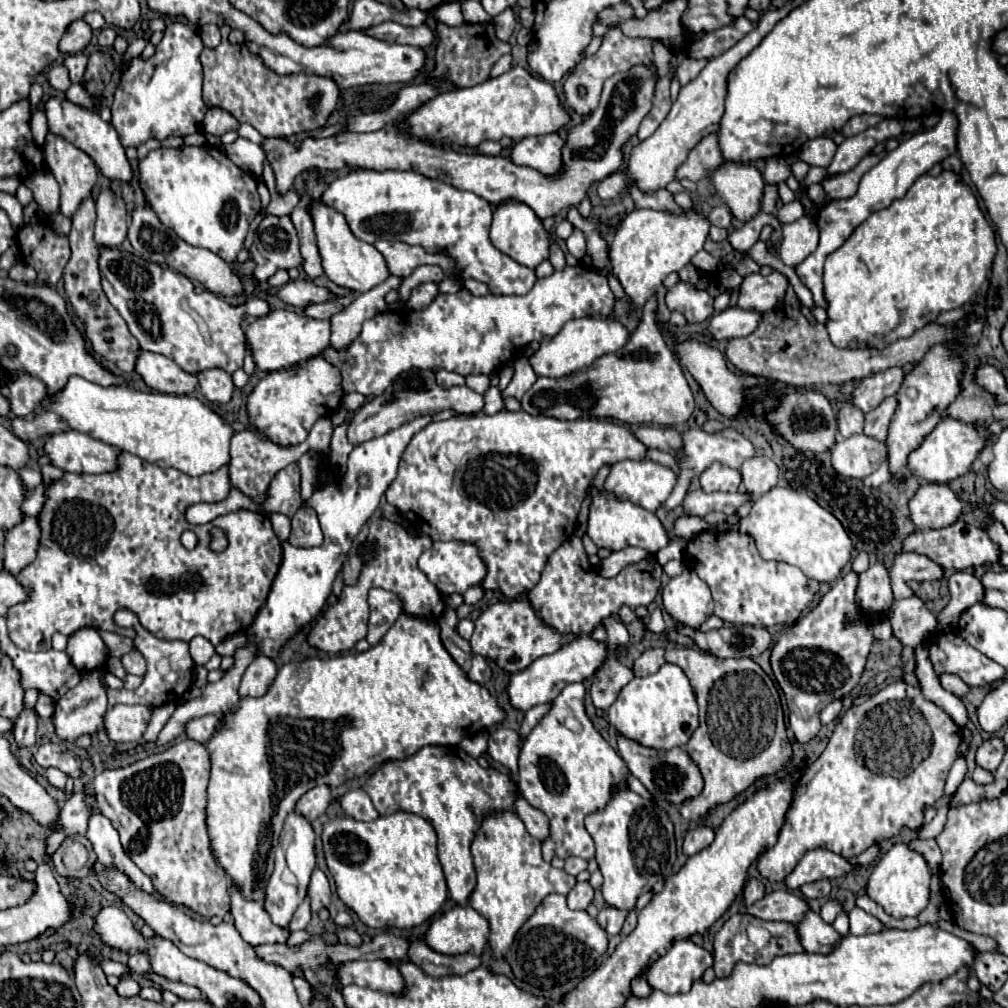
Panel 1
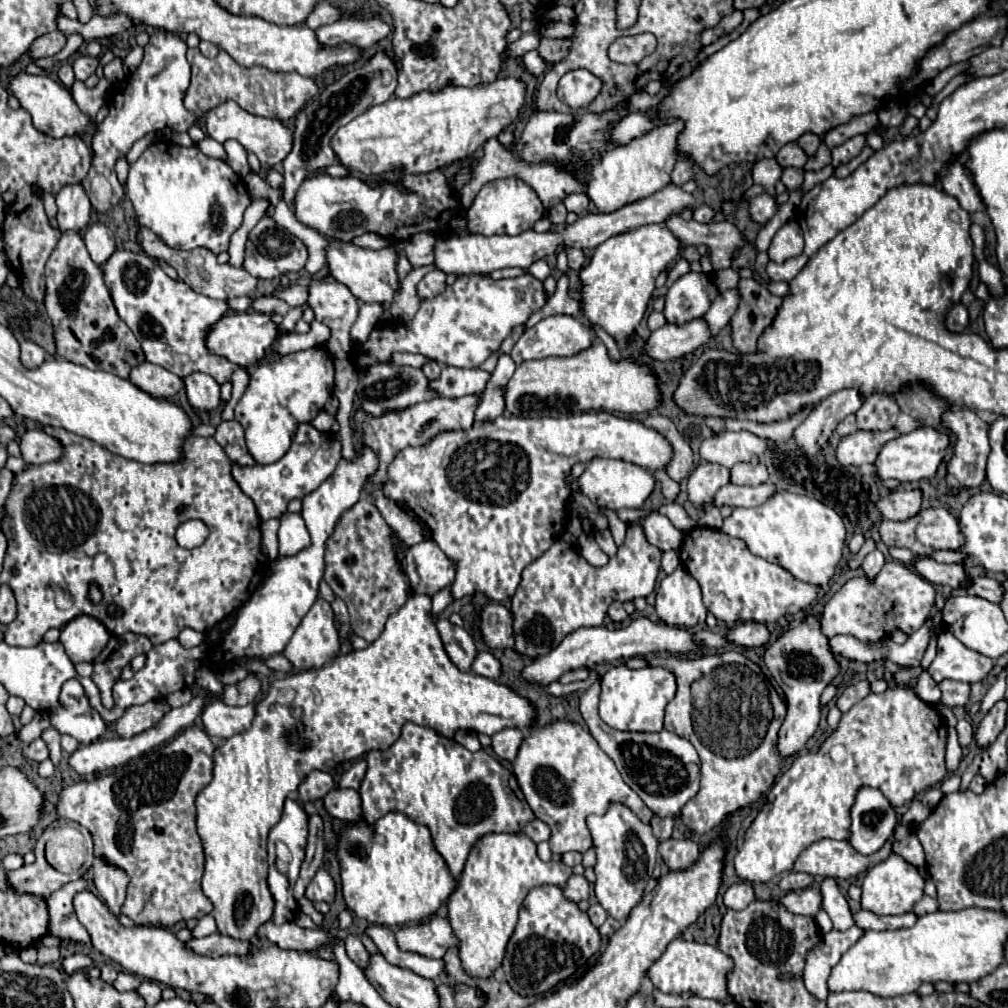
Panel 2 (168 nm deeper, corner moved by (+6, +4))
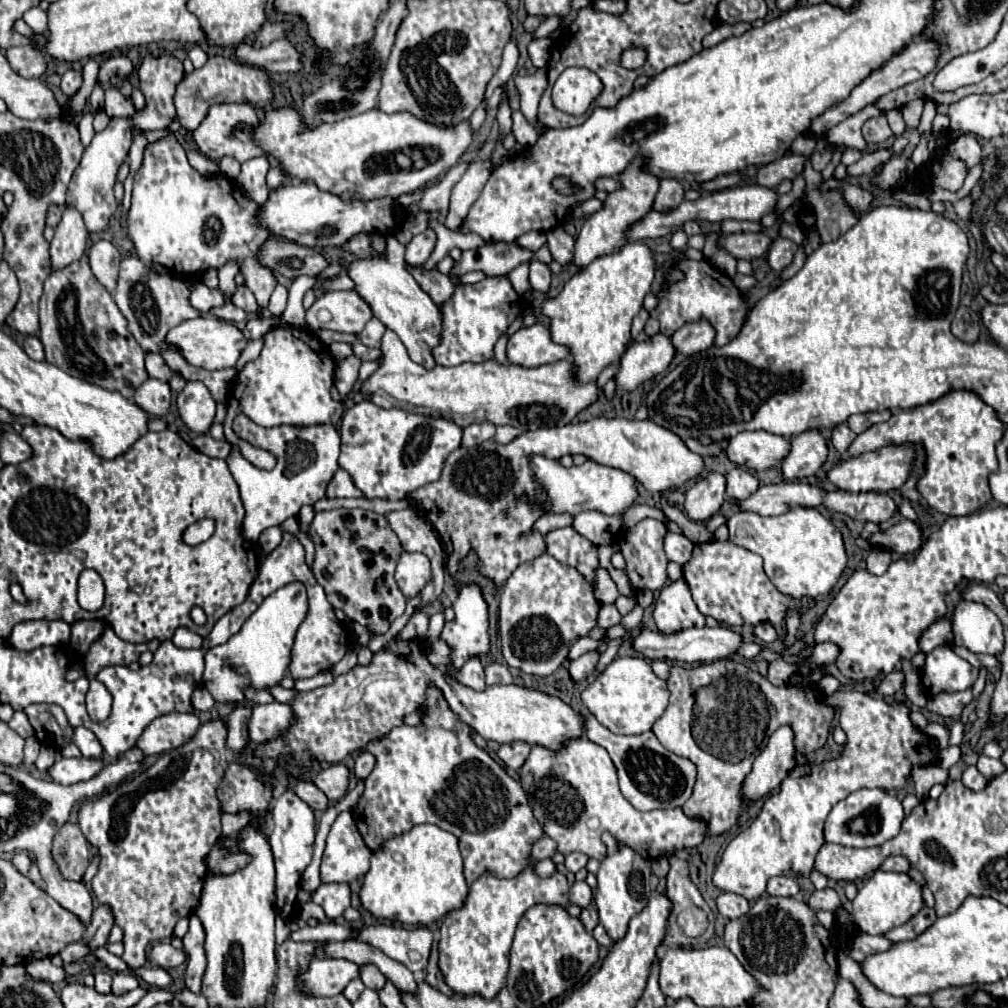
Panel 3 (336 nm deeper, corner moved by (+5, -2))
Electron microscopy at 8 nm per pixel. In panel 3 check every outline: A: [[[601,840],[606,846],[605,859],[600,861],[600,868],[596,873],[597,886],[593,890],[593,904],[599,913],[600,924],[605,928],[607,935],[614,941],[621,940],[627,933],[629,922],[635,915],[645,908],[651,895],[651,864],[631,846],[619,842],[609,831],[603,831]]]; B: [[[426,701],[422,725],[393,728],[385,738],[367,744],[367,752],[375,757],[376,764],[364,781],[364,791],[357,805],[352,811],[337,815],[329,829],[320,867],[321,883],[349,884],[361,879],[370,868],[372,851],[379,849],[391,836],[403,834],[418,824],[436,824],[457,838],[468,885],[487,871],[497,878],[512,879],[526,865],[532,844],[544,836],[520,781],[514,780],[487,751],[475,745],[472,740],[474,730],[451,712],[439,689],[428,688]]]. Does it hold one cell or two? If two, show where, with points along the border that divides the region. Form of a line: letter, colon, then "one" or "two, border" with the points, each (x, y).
A: one
B: two, border (352, 811), (351, 815), (364, 843), (372, 850)

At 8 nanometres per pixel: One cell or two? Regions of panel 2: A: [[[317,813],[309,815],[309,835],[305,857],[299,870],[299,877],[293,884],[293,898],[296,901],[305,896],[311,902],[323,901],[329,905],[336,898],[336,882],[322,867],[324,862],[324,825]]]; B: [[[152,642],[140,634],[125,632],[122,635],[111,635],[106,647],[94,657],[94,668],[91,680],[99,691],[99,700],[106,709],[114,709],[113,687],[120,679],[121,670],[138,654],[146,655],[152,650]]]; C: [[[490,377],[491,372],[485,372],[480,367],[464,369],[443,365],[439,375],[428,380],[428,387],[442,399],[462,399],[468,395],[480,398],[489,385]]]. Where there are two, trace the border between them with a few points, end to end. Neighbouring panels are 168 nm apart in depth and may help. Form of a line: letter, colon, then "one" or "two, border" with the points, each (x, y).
A: two, border (321, 867), (307, 883), (304, 890), (305, 895)
B: one
C: one

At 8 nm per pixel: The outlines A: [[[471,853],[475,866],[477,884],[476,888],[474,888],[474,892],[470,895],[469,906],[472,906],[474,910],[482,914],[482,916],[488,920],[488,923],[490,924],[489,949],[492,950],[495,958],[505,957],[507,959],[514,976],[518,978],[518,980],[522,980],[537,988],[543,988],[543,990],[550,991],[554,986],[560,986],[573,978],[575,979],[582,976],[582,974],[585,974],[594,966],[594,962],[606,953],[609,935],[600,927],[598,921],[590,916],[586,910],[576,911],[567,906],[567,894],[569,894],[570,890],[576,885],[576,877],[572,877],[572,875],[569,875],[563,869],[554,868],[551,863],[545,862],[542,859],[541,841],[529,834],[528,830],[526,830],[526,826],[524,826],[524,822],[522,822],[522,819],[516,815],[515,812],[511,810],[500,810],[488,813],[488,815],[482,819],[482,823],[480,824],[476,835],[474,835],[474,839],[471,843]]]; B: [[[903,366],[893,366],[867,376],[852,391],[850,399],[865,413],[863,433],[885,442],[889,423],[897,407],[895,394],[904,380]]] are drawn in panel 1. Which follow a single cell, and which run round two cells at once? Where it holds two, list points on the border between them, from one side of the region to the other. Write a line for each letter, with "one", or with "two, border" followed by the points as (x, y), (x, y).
A: two, border (566, 896), (559, 893), (549, 894), (517, 930), (511, 946), (504, 954), (505, 956)
B: two, border (894, 396), (889, 395), (882, 399), (865, 413)

